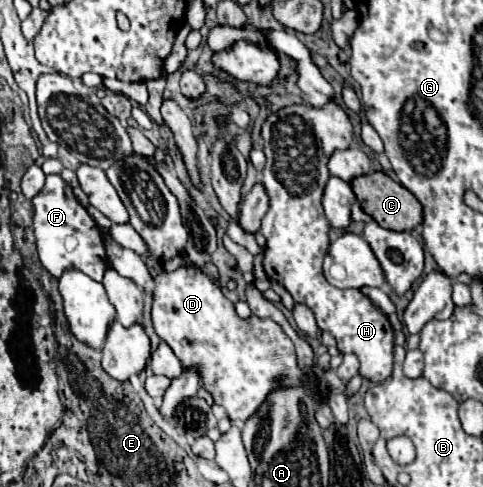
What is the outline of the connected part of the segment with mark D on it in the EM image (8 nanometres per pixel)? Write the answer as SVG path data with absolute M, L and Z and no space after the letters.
M183 265L173 273L163 271L155 275L153 281L155 289L153 289L151 319L157 335L173 349L173 353L185 367L197 365L197 369L201 369L205 389L213 395L217 405L225 407L231 421L249 419L257 411L261 401L265 401L265 397L277 385L295 385L299 383L299 379L305 379L305 375L297 367L293 343L281 331L281 327L271 319L259 319L255 315L249 319L237 317L235 305L223 293L217 293L219 283L209 279L201 269Z

